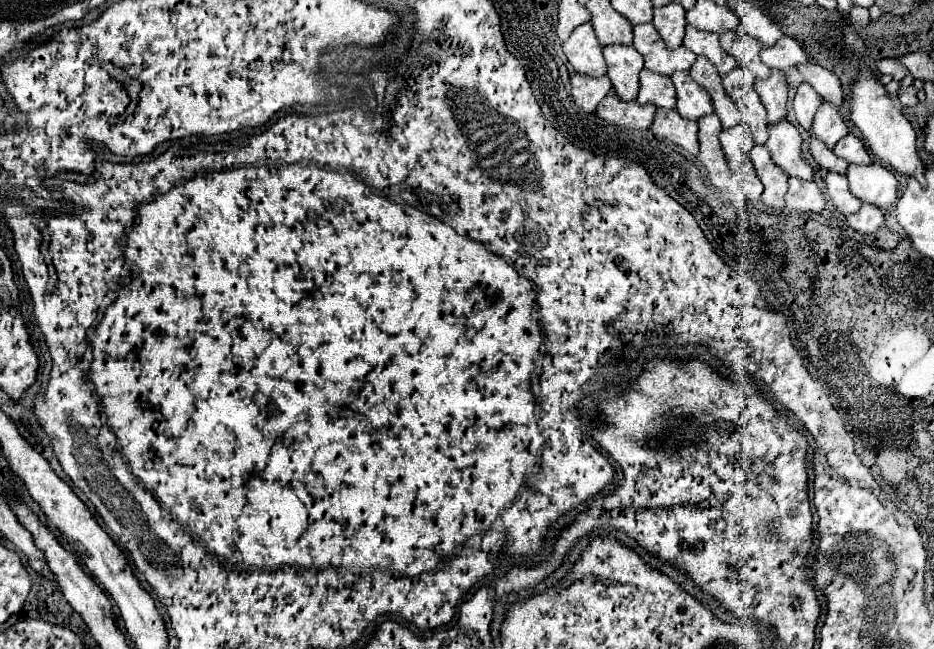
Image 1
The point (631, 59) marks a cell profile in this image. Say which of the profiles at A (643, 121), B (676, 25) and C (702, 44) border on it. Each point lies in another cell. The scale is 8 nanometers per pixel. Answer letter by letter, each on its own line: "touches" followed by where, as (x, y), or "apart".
A: touches (621, 98)
B: apart
C: apart

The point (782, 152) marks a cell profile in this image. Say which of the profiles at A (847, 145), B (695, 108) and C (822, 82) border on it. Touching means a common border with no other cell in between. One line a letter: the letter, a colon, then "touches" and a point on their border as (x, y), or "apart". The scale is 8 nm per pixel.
A: apart
B: apart
C: apart

